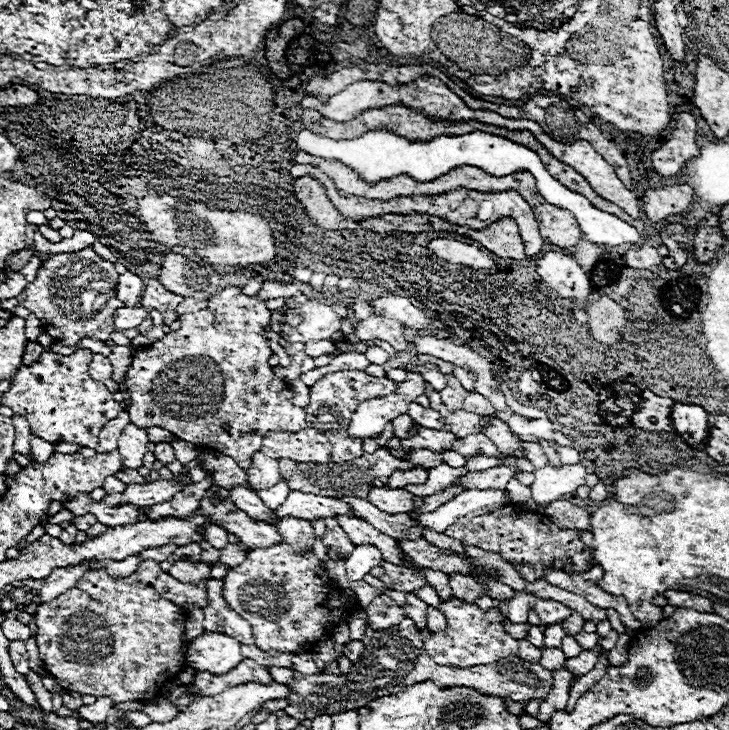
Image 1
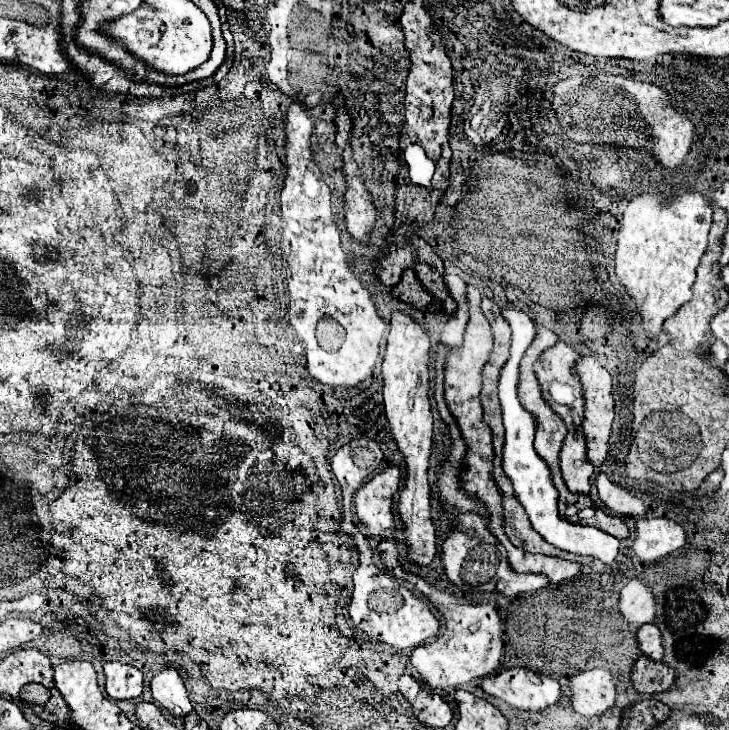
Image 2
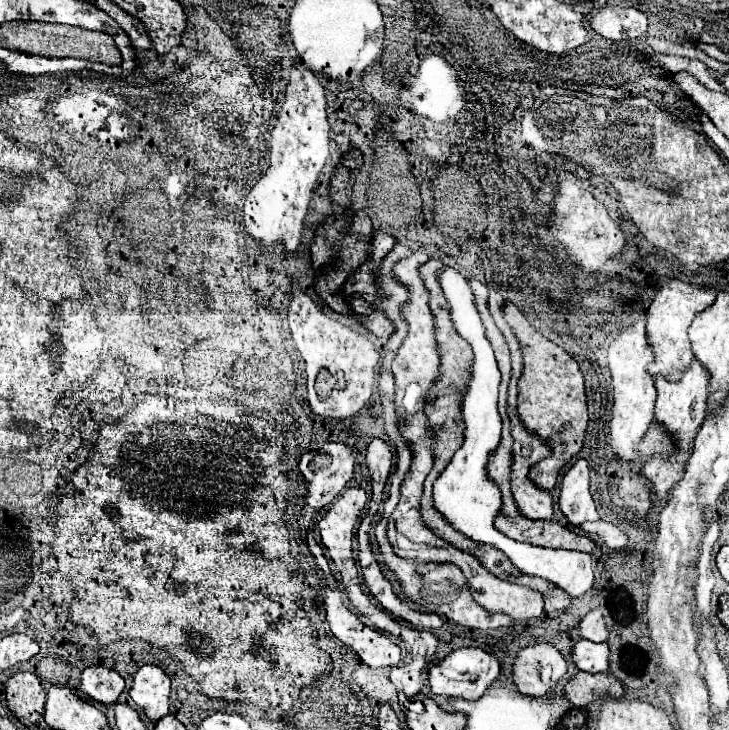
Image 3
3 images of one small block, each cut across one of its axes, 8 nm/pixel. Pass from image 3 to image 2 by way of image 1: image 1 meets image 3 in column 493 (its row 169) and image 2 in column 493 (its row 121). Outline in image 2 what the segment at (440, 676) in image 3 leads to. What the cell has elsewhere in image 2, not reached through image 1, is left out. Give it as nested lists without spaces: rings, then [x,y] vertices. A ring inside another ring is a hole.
[[[510,668],[492,674],[484,678],[482,688],[514,708],[534,712],[542,712],[550,706],[556,706],[558,700],[566,696],[556,680],[536,674],[528,668]]]

